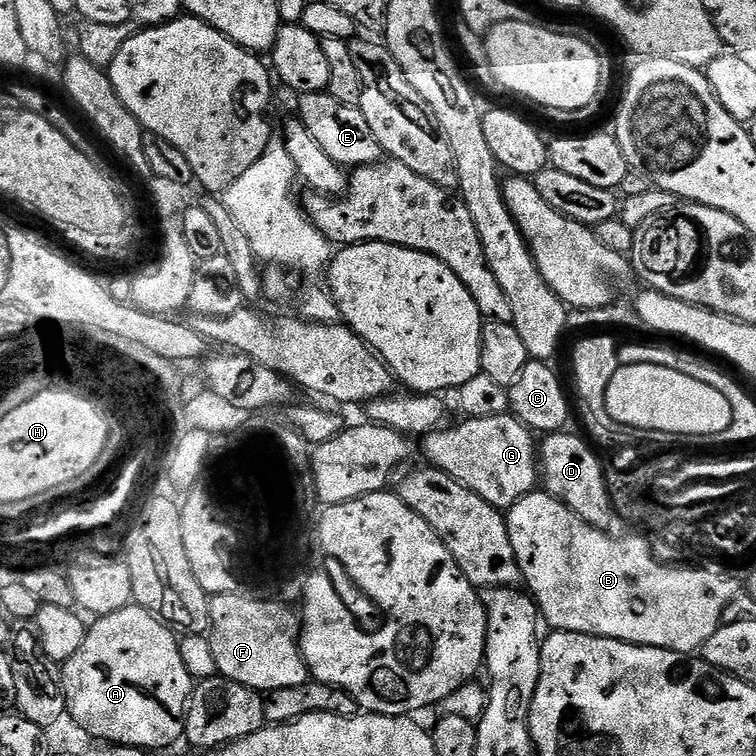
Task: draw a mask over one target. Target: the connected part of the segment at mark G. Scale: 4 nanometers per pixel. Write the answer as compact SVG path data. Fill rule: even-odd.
M511 414L462 420L460 426L452 430L442 428L435 432L429 432L423 439L424 452L429 459L428 462L435 469L453 477L462 486L474 490L474 494L478 494L483 500L501 510L513 508L523 496L537 491L538 440L532 429Z

